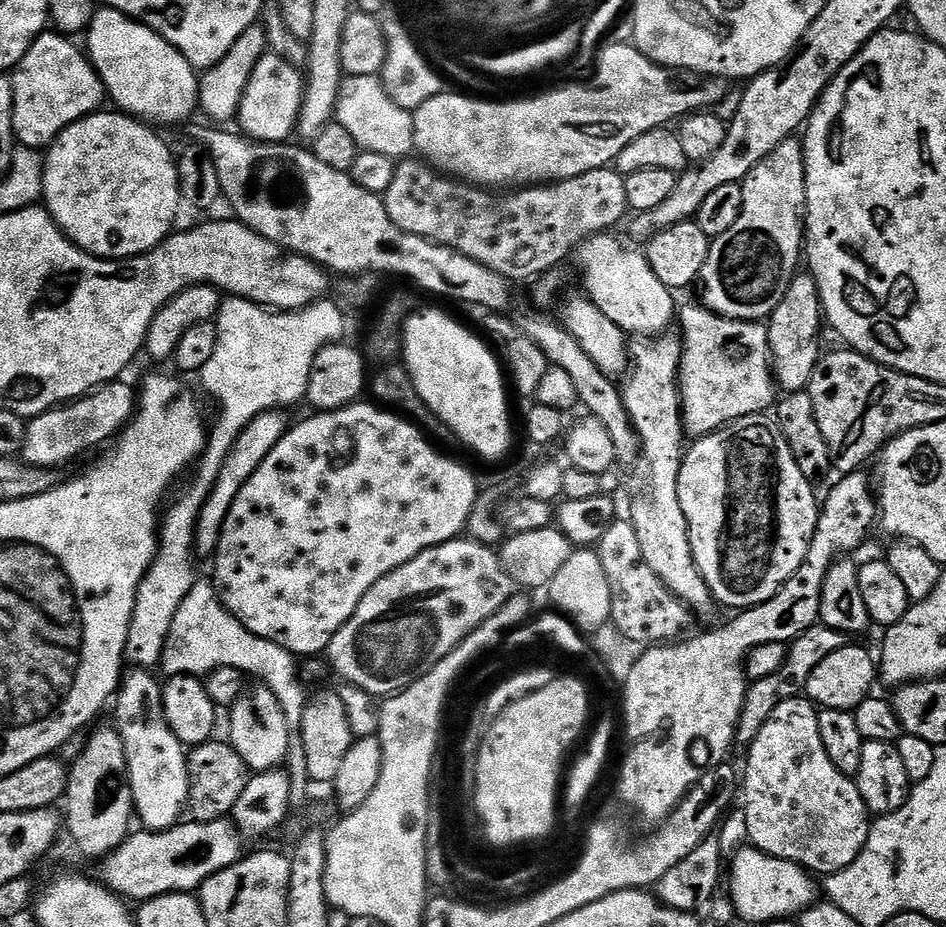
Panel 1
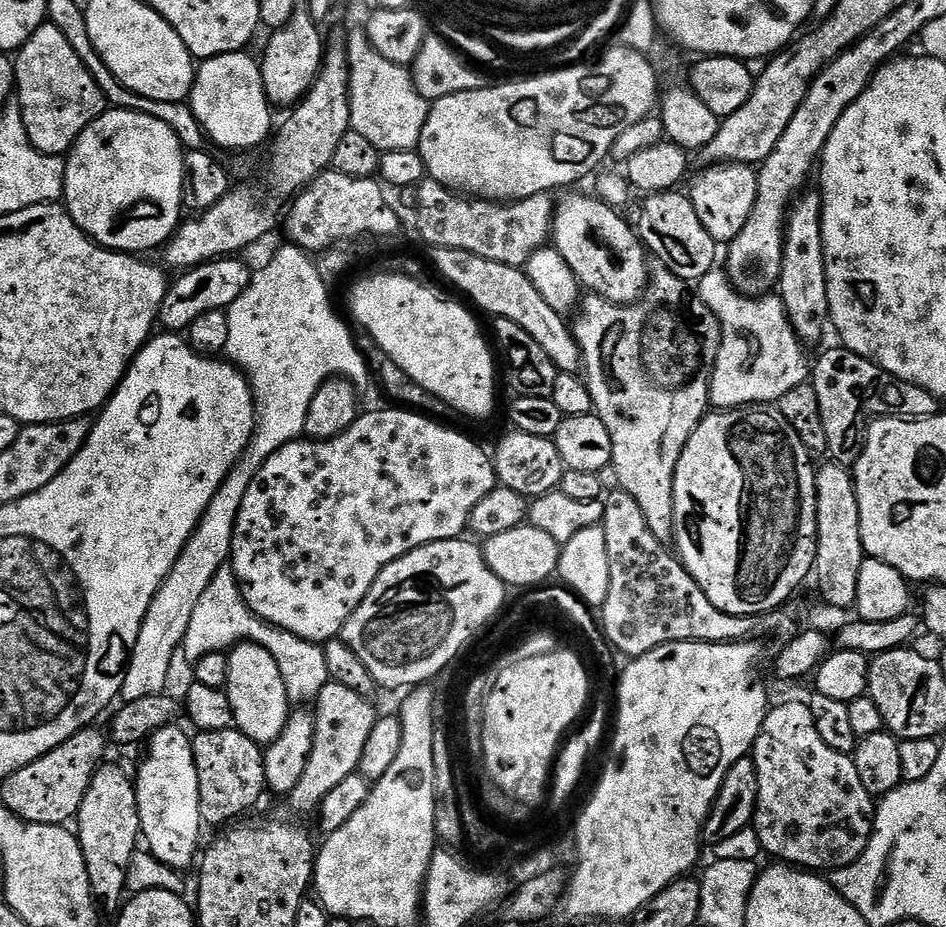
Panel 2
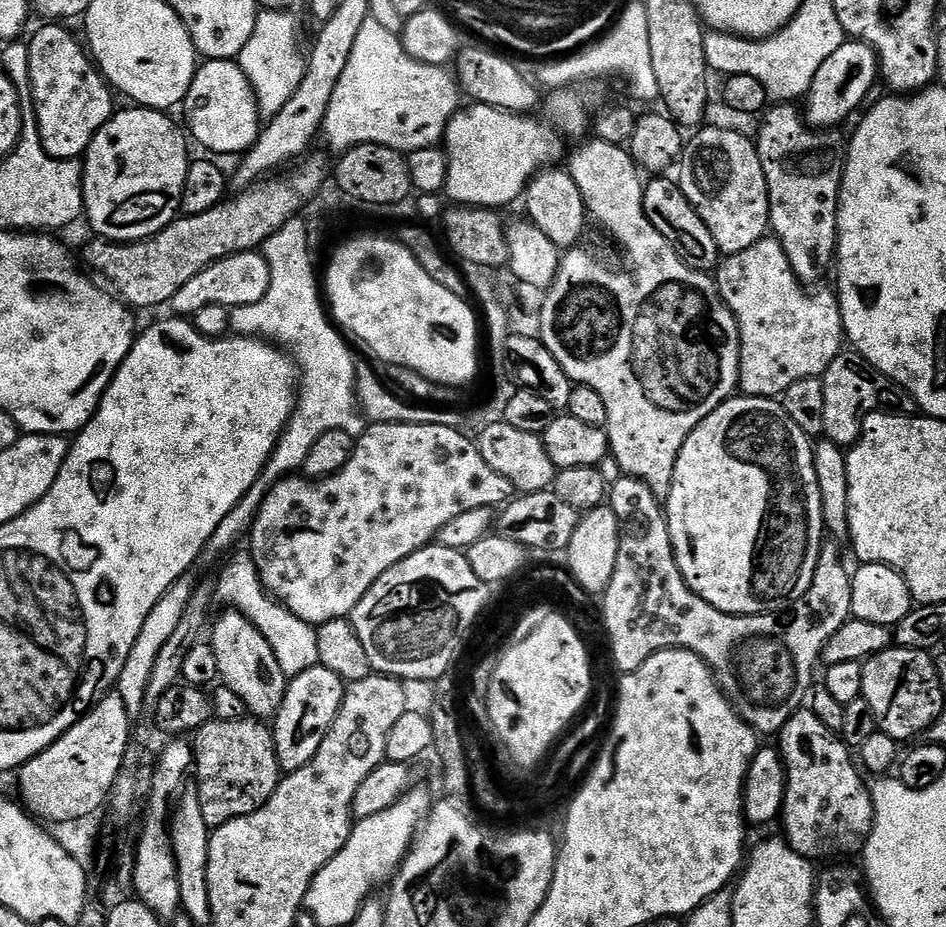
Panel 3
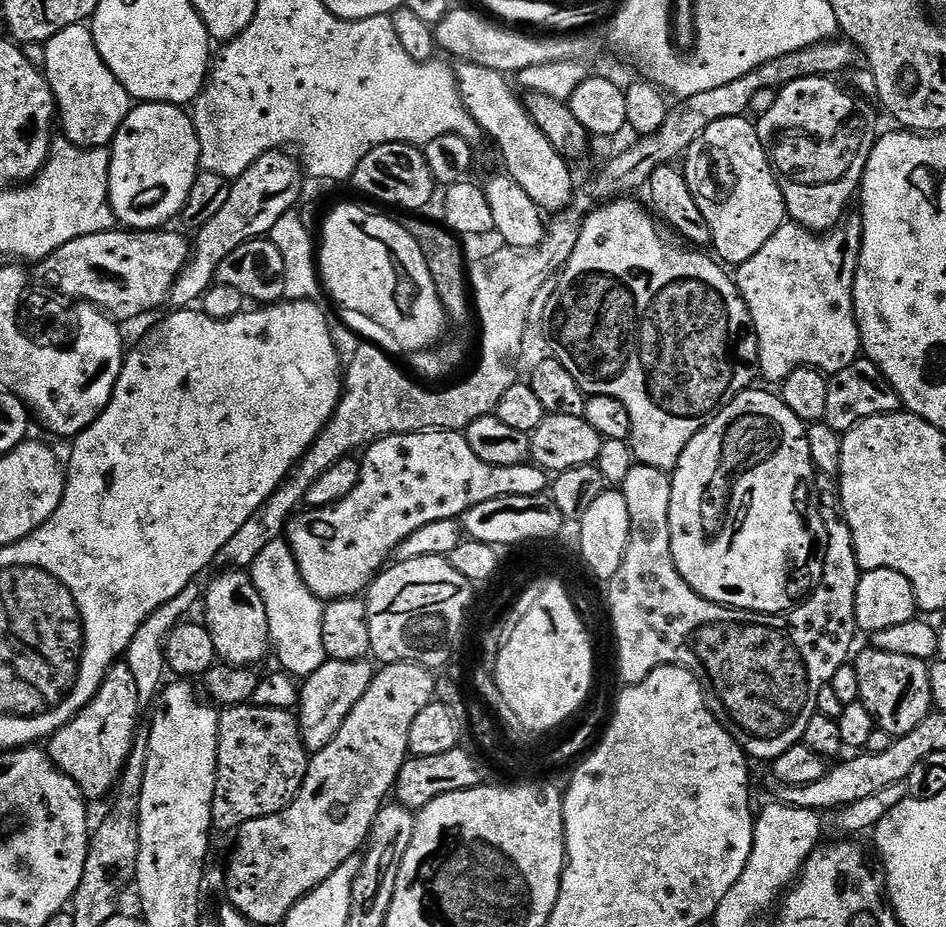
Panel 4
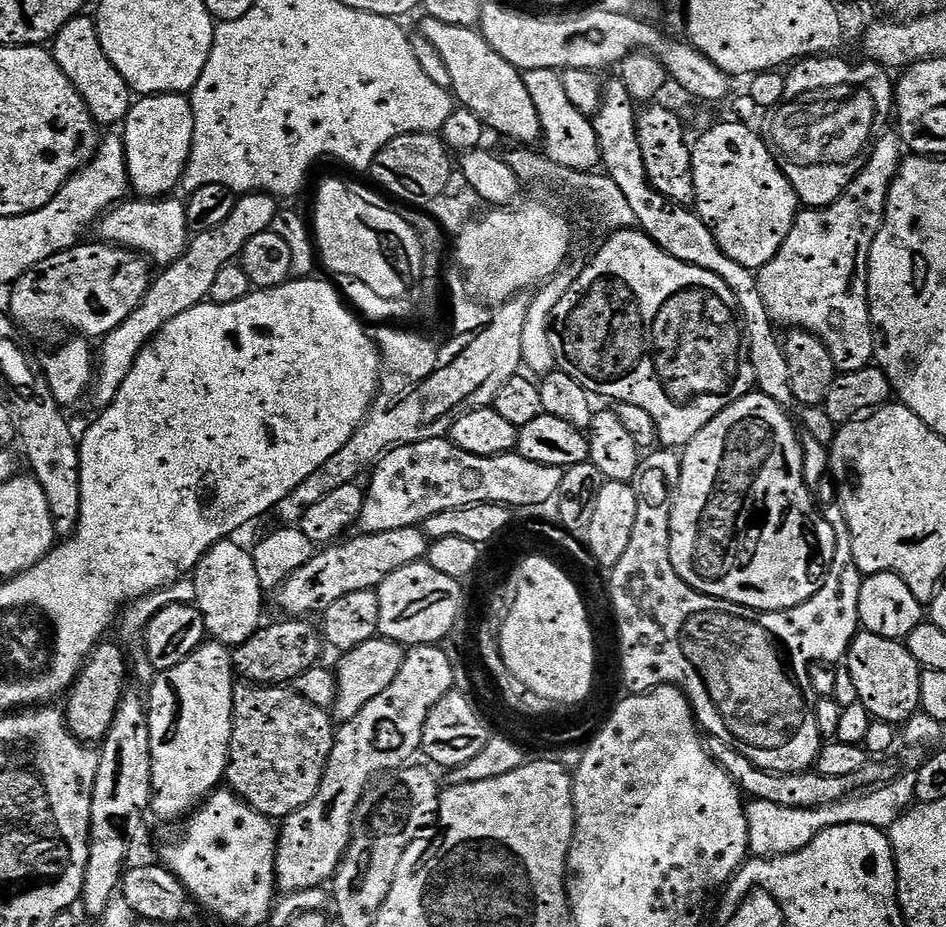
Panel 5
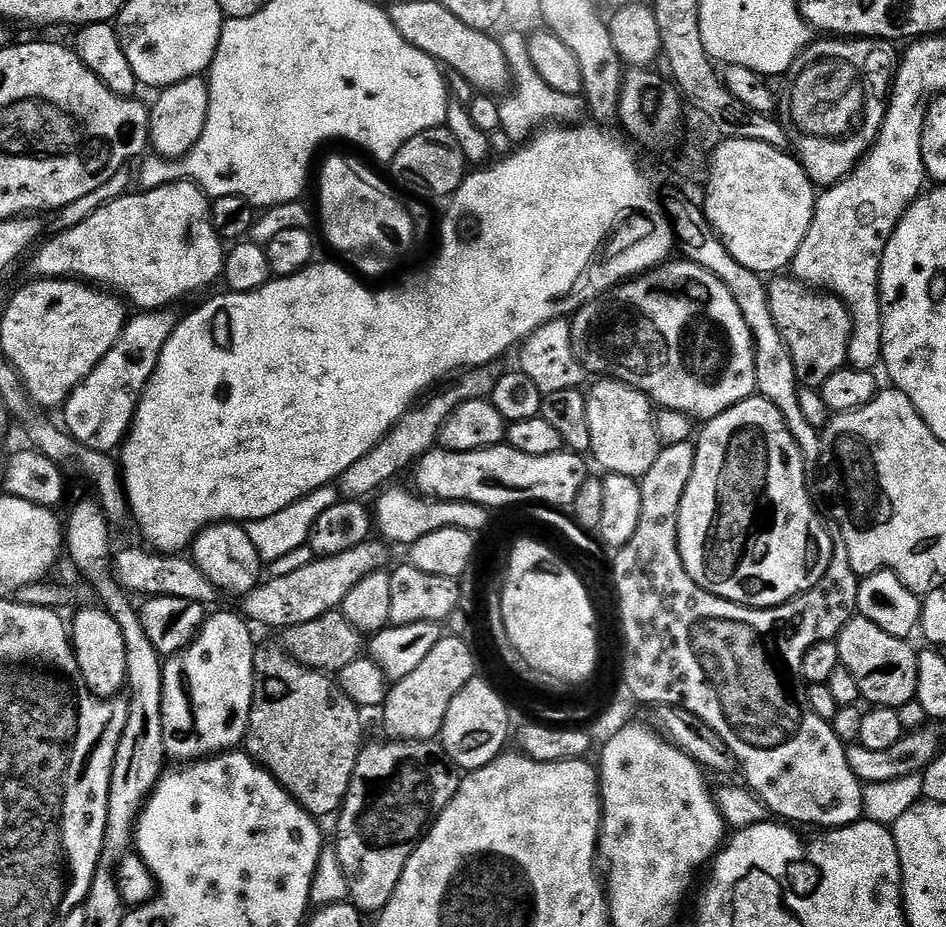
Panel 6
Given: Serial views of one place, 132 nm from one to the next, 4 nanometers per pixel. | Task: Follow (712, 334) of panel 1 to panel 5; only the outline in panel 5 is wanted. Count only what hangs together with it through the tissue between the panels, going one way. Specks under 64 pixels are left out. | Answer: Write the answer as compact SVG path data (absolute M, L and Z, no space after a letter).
M884 138L877 139L872 149L872 155L868 165L856 175L851 186L830 207L808 208L807 210L797 211L796 223L792 225L790 234L786 234L786 240L782 242L782 246L774 254L774 258L770 258L770 262L766 262L766 266L759 269L756 278L756 285L762 294L762 302L766 302L766 310L770 314L773 324L777 326L783 326L785 324L785 329L814 334L824 343L826 350L830 350L830 358L836 363L837 373L853 372L854 370L862 370L863 368L869 367L873 363L876 355L876 334L872 331L872 319L870 318L870 310L868 309L868 255L870 254L872 243L878 234L878 230L884 225L884 207L888 201L888 191L892 185L893 177L896 176L896 172L900 169L902 148L895 139L893 140L884 140Z

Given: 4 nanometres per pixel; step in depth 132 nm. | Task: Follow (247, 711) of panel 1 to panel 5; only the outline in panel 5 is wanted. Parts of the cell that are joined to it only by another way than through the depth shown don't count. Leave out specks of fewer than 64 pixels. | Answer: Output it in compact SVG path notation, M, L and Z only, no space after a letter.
M235 539L220 541L205 554L197 566L194 579L198 586L195 605L204 619L204 631L215 643L234 649L246 642L262 626L266 590L258 582L251 551Z

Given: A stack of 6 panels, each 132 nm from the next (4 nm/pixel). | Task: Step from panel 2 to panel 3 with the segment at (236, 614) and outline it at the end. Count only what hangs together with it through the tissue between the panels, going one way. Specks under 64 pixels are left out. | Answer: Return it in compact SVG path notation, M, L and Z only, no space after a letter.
M251 551L235 552L227 557L228 565L216 583L216 600L224 603L229 609L241 612L243 616L250 618L250 622L254 622L254 626L258 626L262 638L270 642L278 658L278 666L282 666L288 677L302 674L302 670L310 670L315 664L319 664L316 628L298 618L265 590Z

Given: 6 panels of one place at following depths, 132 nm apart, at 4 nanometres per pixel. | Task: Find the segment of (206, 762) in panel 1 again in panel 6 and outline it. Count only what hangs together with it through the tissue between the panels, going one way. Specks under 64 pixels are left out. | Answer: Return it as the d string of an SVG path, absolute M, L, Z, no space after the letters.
M276 646L276 648L257 647L256 653L254 654L254 674L256 675L256 681L254 682L254 694L252 695L252 713L250 714L248 734L246 737L246 751L248 755L251 756L260 767L269 772L312 817L321 818L320 816L328 816L331 812L332 815L339 813L340 809L344 807L344 799L348 796L348 787L352 781L356 763L360 761L362 745L365 743L365 741L363 742L364 724L360 721L360 716L362 716L361 709L357 708L354 701L340 689L339 683L337 683L331 675L314 668L305 668L303 664L299 664L297 660L292 659L292 657L284 651L283 647L280 646Z

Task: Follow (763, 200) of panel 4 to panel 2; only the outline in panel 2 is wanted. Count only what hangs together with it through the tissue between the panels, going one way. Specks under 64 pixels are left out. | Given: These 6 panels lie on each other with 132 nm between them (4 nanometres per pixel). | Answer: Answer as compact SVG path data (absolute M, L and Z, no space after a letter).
M714 164L703 169L696 177L693 175L690 199L698 218L702 218L702 226L716 240L717 245L731 245L732 240L742 234L750 214L754 210L754 202L758 194L756 181L757 169L746 164Z

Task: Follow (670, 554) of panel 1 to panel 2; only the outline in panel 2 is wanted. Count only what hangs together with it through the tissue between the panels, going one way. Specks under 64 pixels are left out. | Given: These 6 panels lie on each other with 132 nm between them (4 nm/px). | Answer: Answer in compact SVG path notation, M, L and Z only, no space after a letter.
M656 266L649 271L648 286L644 295L634 304L611 304L603 300L601 296L591 294L585 295L578 305L578 311L571 321L570 329L572 337L576 339L580 347L580 358L582 361L582 376L590 390L594 415L606 422L606 430L610 430L610 442L612 443L611 468L618 474L619 491L630 494L634 502L638 502L639 509L646 516L646 526L650 526L650 534L660 541L668 542L674 536L674 474L678 466L678 458L682 458L682 450L686 442L691 438L694 429L704 421L704 417L710 408L710 384L714 374L714 362L718 358L718 346L722 342L722 330L718 318L713 312L699 310L692 312L692 304L688 301L689 285L678 279L671 270L663 266Z

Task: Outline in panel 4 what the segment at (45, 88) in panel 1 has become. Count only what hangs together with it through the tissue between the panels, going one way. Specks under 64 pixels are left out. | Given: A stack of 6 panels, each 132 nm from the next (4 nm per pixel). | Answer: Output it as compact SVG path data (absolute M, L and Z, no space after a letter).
M87 23L66 26L44 44L46 58L42 65L45 78L56 100L58 128L63 139L79 148L108 148L118 134L122 122L132 113L132 95L114 78L110 66L102 62L98 46L94 46L91 27Z

